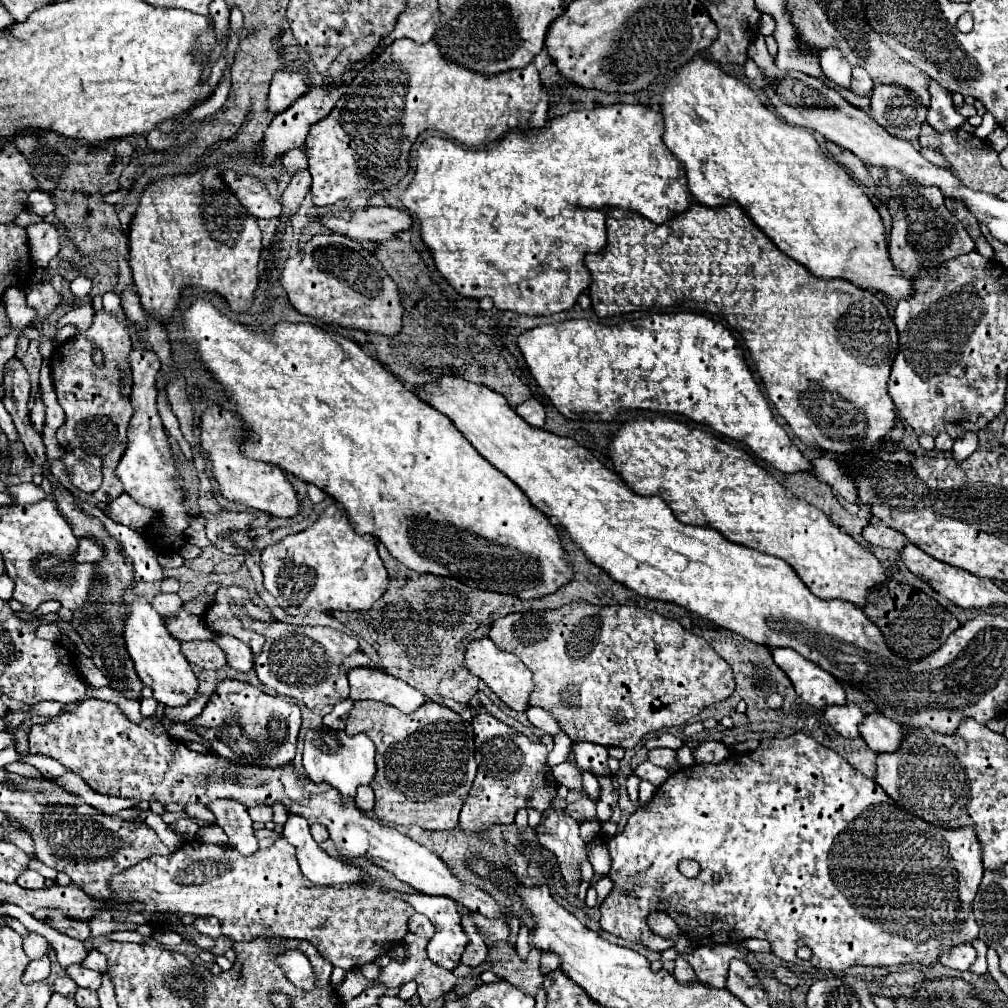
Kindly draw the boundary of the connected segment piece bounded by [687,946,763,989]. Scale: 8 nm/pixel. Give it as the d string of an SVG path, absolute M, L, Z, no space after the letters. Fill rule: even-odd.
M717 946L717 948L695 948L691 954L687 954L687 962L695 970L697 978L701 982L713 984L722 989L726 986L727 968L733 958L745 960L753 970L763 972L763 966L755 960L753 952L741 952L735 946Z

